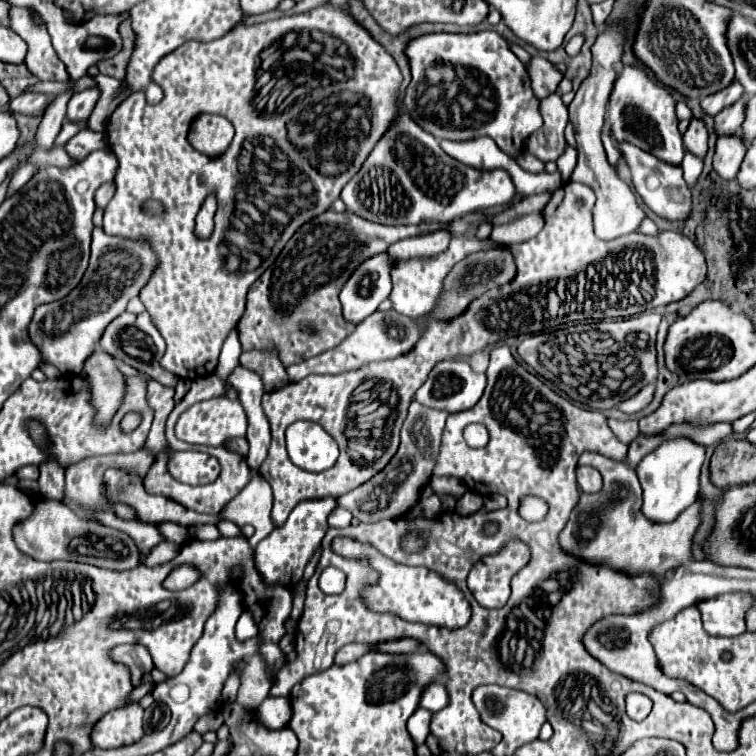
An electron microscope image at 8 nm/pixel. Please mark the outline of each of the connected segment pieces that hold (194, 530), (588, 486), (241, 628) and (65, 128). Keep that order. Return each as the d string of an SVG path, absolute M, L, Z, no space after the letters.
M194 525L188 531L190 531L190 537L204 539L204 541L212 541L212 539L220 537L220 533L218 533L218 529L214 525Z
M578 467L576 479L584 493L598 493L602 489L602 475L596 467Z
M244 611L236 623L236 639L238 641L248 641L252 637L256 637L258 629L256 629L256 623L252 619L252 615L248 611Z
M64 121L64 125L62 125L62 131L60 131L60 135L56 137L56 145L58 147L62 147L70 137L74 137L76 133L80 133L82 129L86 129L88 127L88 121Z

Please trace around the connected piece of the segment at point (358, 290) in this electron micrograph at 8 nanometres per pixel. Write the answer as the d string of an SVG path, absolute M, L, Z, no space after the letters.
M381 253L366 260L352 273L340 291L340 303L346 321L358 325L372 315L384 299L388 299L392 291L391 268L388 253Z

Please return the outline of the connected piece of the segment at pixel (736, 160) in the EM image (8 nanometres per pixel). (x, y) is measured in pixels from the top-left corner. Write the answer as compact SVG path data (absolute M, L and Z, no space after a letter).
M738 135L732 137L720 137L716 141L716 153L712 159L712 167L714 171L724 177L726 181L736 179L736 173L742 165L746 153L746 145L742 143L742 139Z

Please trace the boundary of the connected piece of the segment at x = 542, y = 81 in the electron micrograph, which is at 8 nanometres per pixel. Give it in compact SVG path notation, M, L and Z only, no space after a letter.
M532 57L528 73L530 73L530 79L532 79L532 91L538 99L544 99L550 93L554 93L558 83L564 77L550 61L546 61L542 57Z

